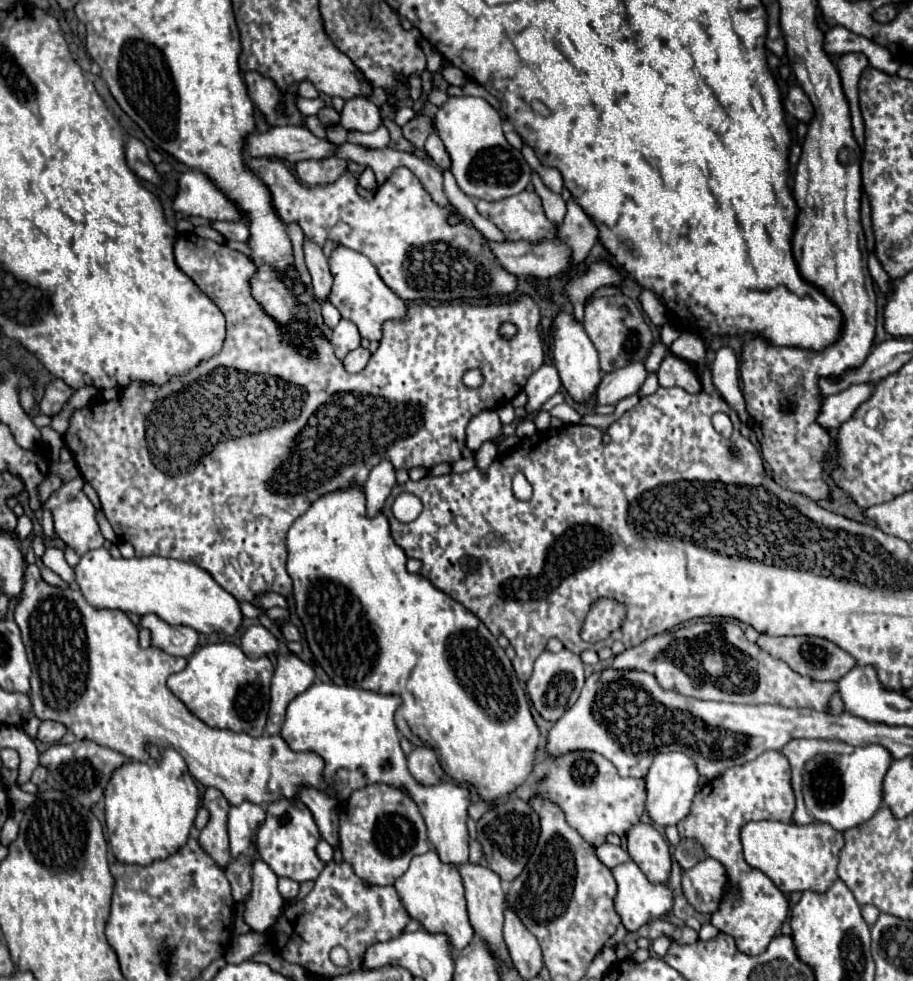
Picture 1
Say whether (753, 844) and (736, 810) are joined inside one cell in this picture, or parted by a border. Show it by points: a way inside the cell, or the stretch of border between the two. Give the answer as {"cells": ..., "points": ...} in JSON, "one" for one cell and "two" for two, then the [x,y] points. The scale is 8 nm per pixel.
{"cells":"two","points":[[771,880],[764,872],[758,870],[758,868],[752,868],[746,862],[740,832],[748,822],[753,821],[769,820],[787,824]]}

